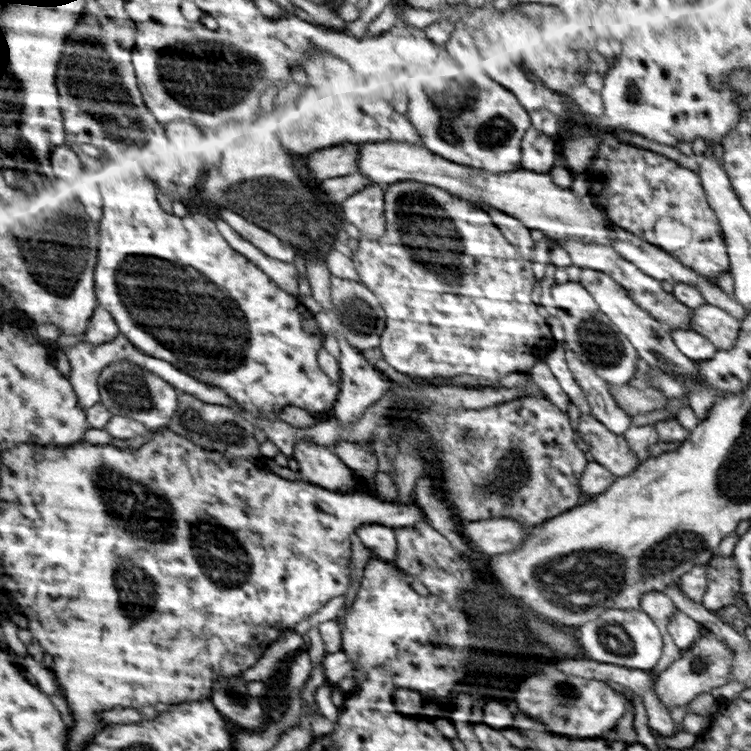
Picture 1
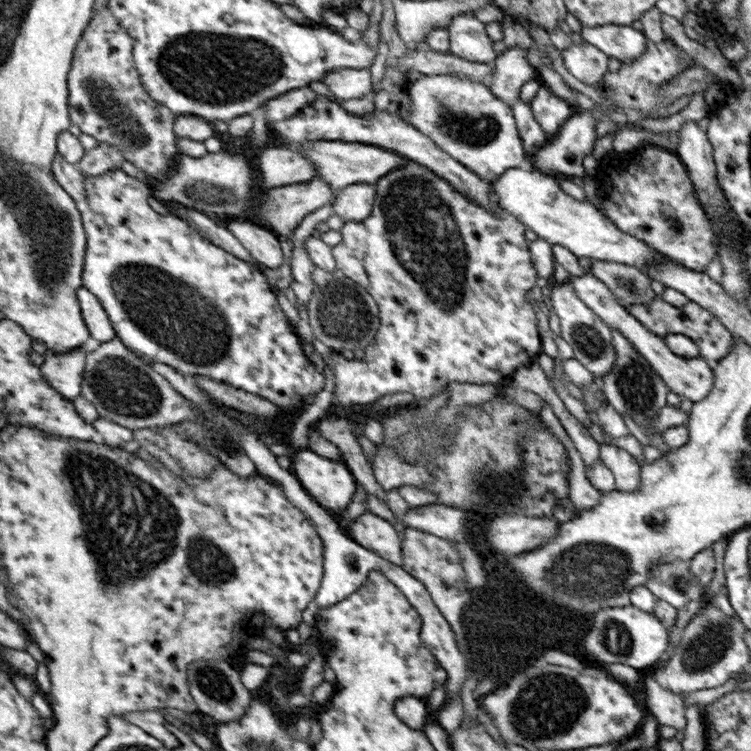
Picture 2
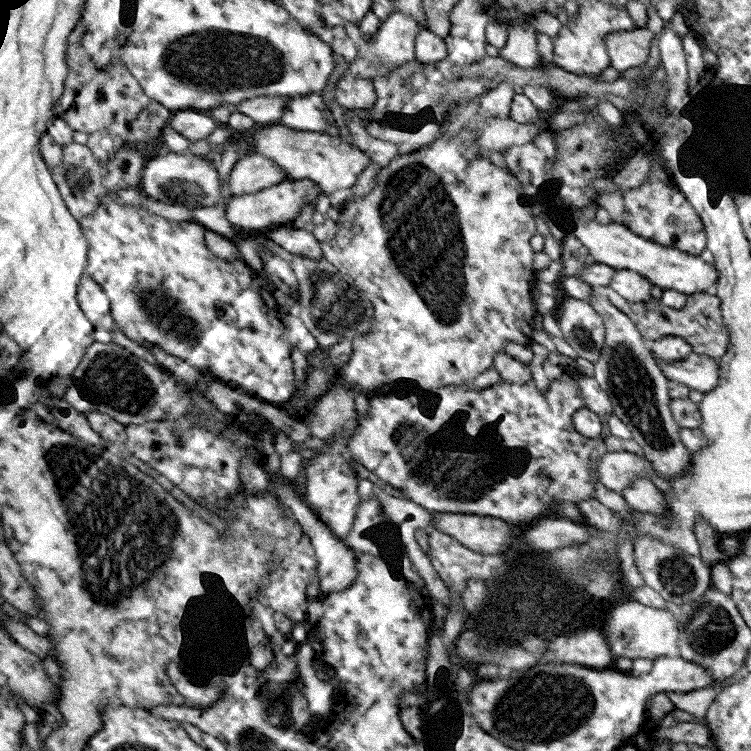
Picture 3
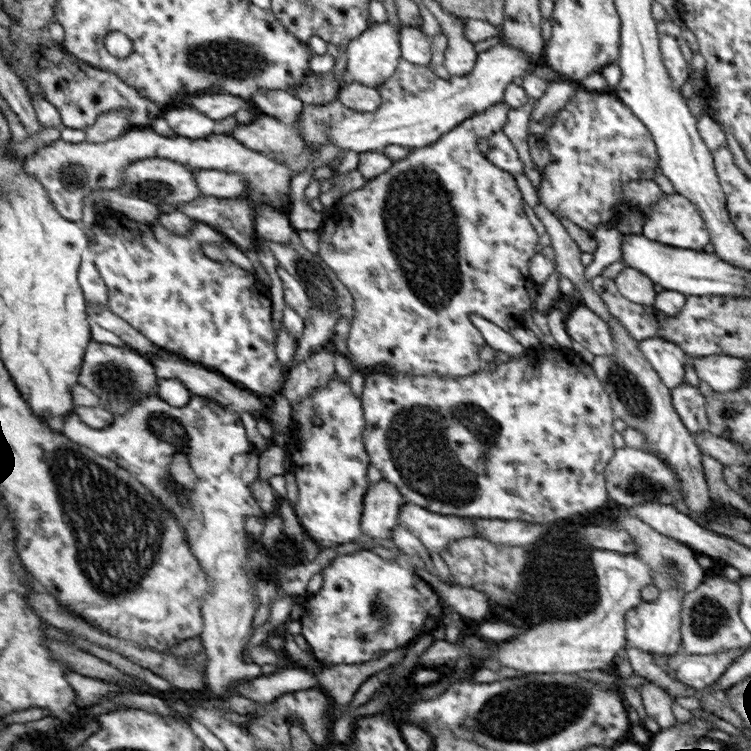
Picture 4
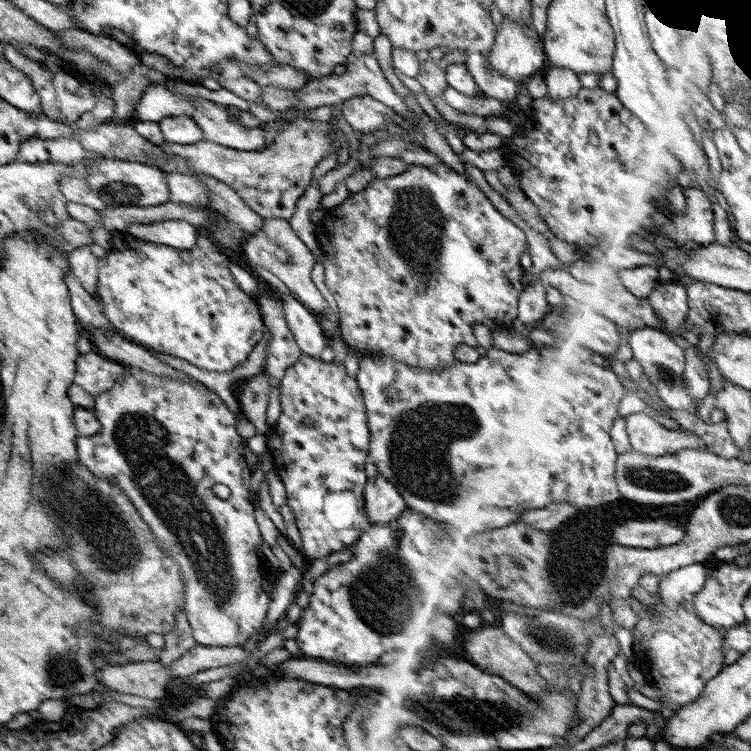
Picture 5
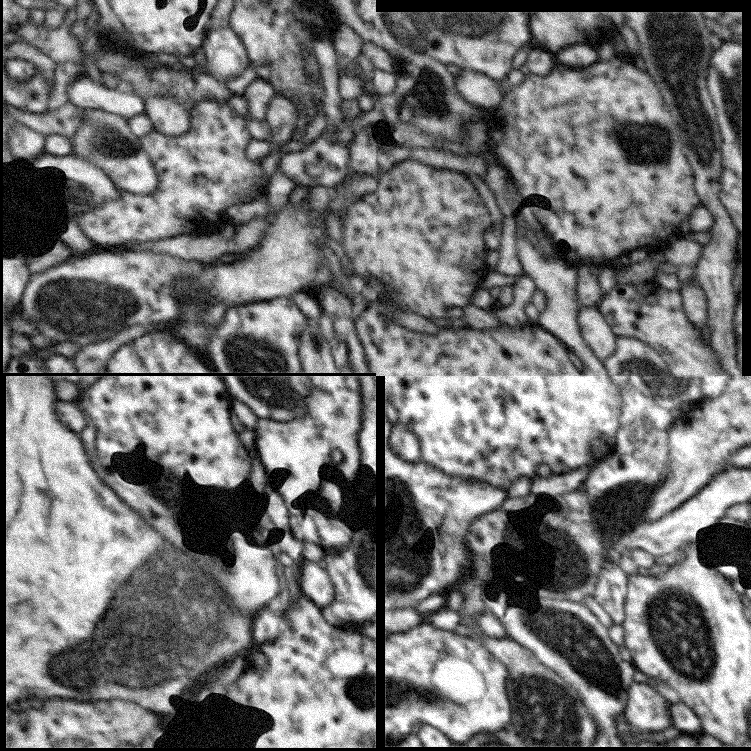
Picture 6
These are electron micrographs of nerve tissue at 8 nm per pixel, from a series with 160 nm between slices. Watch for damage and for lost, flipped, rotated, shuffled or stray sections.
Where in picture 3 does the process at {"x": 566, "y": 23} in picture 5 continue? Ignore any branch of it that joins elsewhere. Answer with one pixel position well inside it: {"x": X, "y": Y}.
{"x": 579, "y": 47}

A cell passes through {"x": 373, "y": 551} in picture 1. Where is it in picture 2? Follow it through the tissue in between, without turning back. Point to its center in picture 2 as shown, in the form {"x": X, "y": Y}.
{"x": 376, "y": 534}

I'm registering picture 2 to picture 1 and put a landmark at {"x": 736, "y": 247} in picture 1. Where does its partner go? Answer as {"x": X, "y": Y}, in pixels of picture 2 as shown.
{"x": 730, "y": 249}

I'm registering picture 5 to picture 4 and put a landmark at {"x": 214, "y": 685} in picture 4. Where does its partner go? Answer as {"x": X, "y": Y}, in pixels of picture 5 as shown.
{"x": 211, "y": 692}

